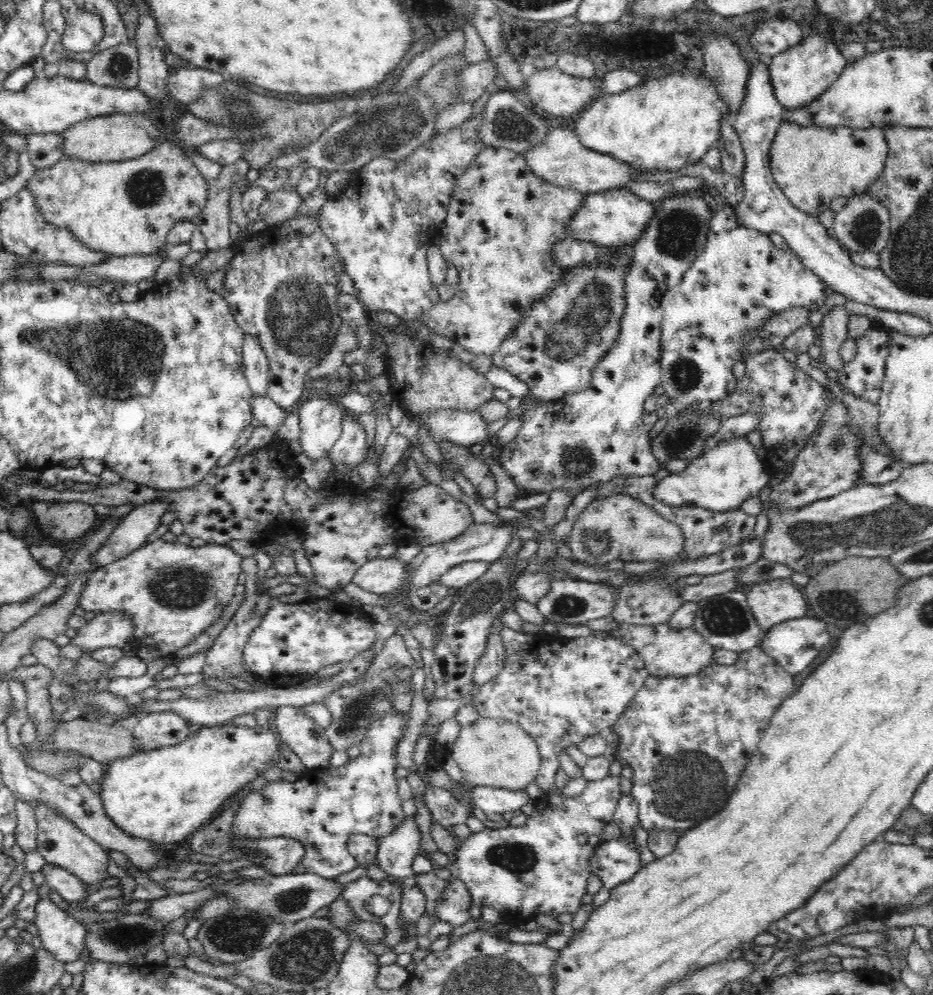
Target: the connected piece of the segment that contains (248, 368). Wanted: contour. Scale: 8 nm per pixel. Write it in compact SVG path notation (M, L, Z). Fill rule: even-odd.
M246 334L242 344L243 371L254 396L266 396L269 381L269 360L260 341Z

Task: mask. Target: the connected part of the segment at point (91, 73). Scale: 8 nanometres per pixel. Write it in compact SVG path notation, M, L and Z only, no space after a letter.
M129 42L98 51L85 63L85 79L94 84L110 88L134 88L139 82L138 49Z

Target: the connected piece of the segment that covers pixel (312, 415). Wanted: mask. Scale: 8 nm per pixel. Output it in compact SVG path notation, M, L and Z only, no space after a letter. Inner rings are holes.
M317 394L302 404L299 403L294 411L298 413L300 420L301 433L298 441L303 453L314 462L328 458L330 450L342 433L345 410L339 405L330 403L323 395Z

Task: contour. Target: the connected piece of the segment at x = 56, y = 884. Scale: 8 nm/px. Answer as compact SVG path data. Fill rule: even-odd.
M46 863L42 867L42 872L44 882L58 892L66 902L82 902L90 896L86 883L82 883L77 876L62 867Z

